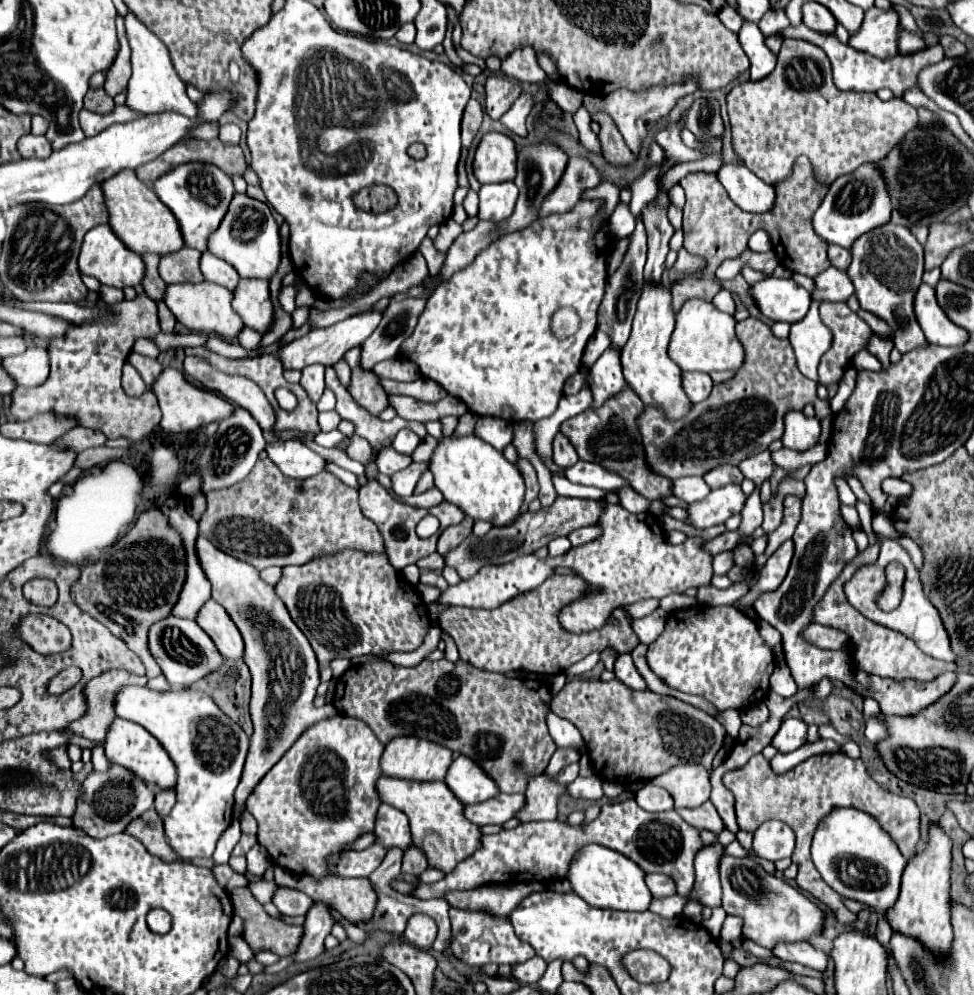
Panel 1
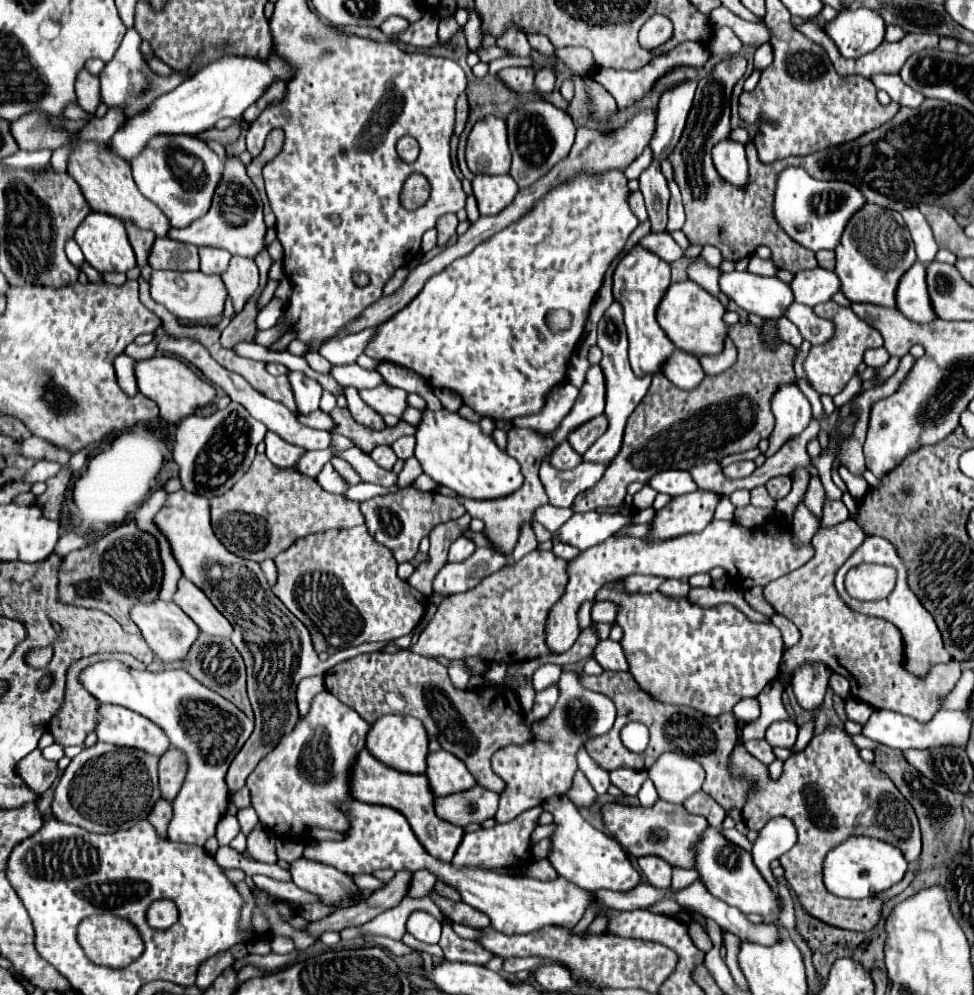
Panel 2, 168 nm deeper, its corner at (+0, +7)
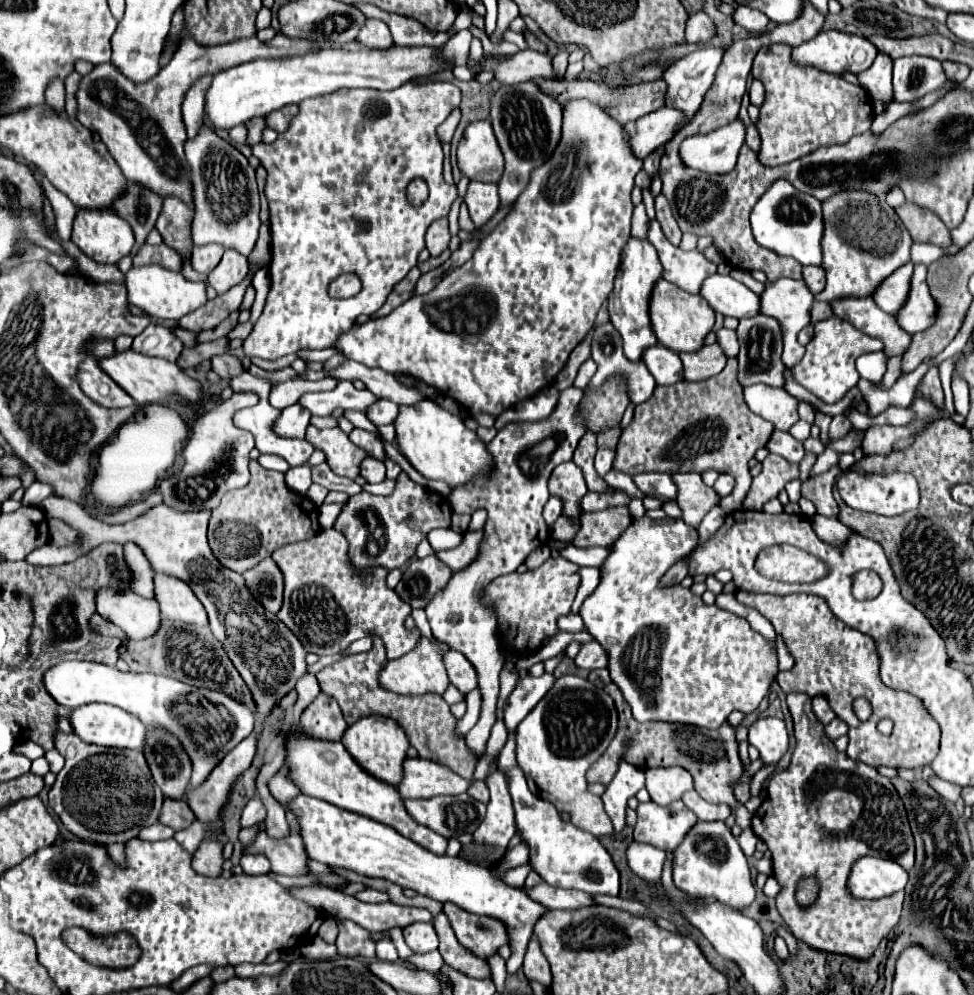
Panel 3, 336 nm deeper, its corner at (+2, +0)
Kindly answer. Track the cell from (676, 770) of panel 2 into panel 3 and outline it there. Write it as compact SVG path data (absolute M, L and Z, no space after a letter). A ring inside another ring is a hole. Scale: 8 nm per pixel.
M682 766L654 768L646 770L646 790L650 792L650 798L656 804L668 806L680 800L684 792L694 790L694 778Z

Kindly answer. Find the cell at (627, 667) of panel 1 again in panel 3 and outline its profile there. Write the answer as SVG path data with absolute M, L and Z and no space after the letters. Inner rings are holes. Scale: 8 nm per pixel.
M586 642L582 644L582 650L574 662L578 668L586 668L586 670L608 668L608 654L602 646L598 646L598 642Z

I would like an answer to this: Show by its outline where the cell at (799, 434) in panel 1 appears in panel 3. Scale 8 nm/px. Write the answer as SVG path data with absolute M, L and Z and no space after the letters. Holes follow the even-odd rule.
M752 384L744 388L744 398L748 408L772 422L776 430L788 432L798 418L798 400L790 396L784 388L772 388L768 384Z

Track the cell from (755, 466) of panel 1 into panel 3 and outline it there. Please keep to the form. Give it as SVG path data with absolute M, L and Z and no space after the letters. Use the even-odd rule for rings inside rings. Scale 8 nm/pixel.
M720 474L720 478L716 480L714 484L714 490L720 494L720 496L728 496L732 490L734 490L734 478L730 474Z

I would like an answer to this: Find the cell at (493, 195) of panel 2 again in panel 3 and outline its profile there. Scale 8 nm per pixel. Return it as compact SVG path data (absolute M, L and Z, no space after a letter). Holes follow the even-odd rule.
M470 182L468 192L464 198L470 218L474 220L476 228L486 224L500 208L500 196L496 184L484 184L484 182Z

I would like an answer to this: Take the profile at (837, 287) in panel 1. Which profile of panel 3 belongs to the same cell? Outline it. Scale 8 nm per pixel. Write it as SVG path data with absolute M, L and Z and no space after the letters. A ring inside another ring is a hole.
M780 278L778 282L772 282L766 286L766 290L762 292L762 306L760 312L766 316L774 316L778 318L778 322L782 322L782 330L784 330L784 354L782 354L782 362L792 368L802 356L804 356L804 346L798 344L796 336L798 332L810 324L810 308L814 304L814 294L810 292L810 288L806 286L804 280L794 280L794 278Z

